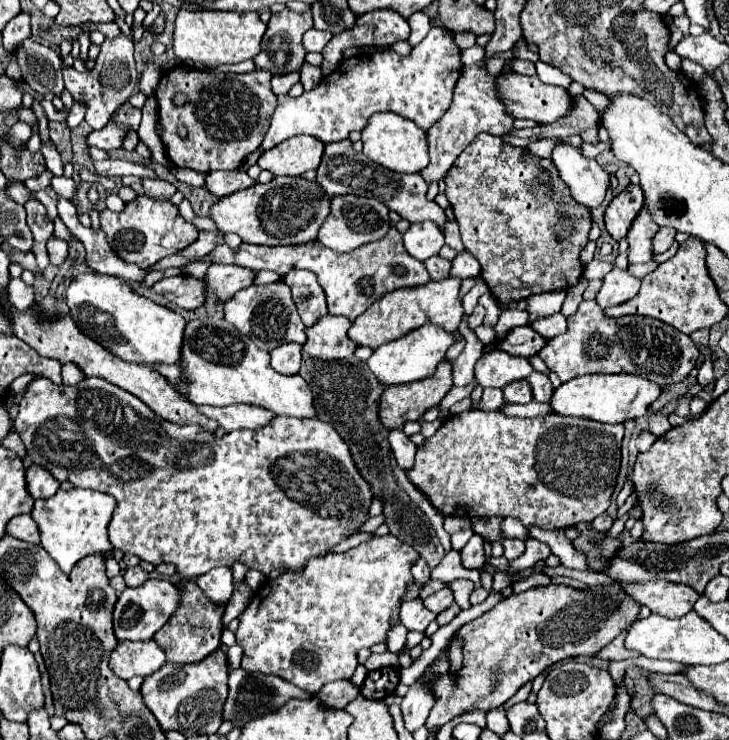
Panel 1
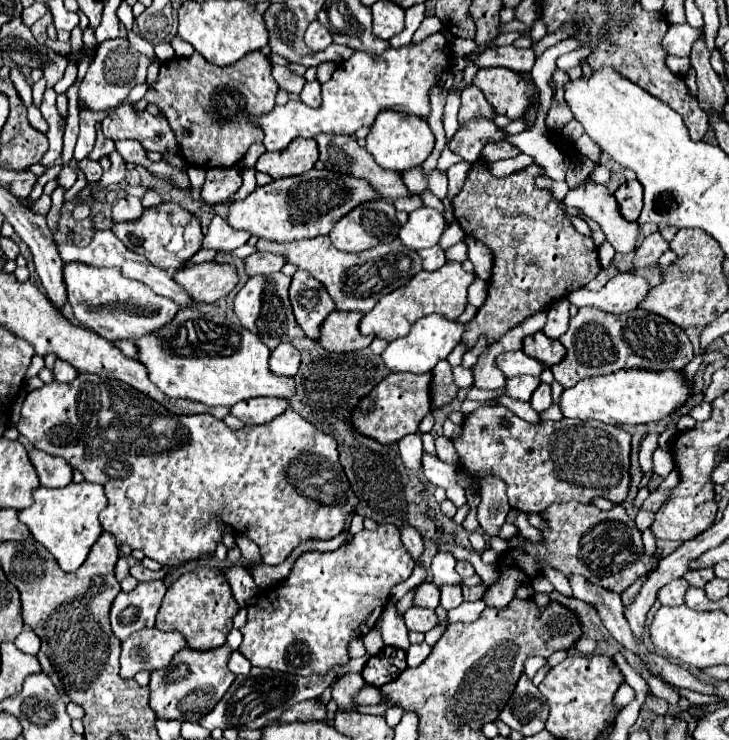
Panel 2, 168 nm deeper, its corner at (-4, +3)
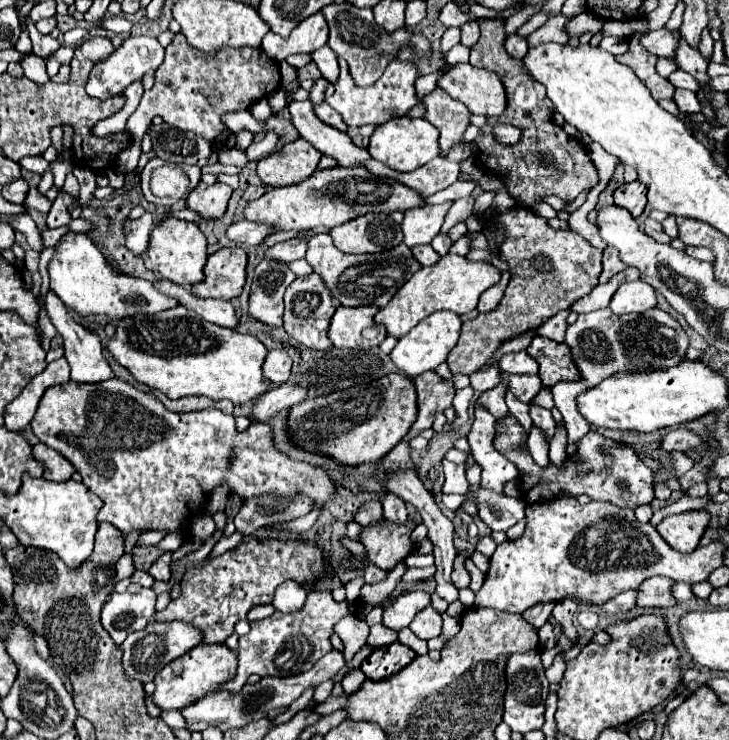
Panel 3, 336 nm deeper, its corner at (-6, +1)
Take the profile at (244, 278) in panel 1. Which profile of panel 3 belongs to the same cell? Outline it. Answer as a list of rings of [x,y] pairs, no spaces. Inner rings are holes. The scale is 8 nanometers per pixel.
[[[292,238],[292,240],[280,242],[280,244],[274,244],[272,248],[268,248],[266,258],[276,258],[276,260],[282,260],[282,262],[288,264],[288,262],[294,262],[298,258],[304,258],[306,248],[308,248],[306,240]]]

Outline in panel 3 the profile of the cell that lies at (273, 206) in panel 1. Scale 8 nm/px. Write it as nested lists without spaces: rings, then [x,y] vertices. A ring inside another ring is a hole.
[[[336,166],[328,170],[316,170],[310,178],[306,178],[300,184],[266,190],[264,196],[246,206],[244,216],[248,220],[274,224],[278,232],[284,232],[284,230],[304,230],[304,228],[314,230],[316,226],[334,228],[368,212],[392,214],[394,210],[404,212],[424,204],[426,204],[424,196],[420,196],[416,190],[404,186],[394,178],[370,174],[364,166],[352,166],[352,168]]]

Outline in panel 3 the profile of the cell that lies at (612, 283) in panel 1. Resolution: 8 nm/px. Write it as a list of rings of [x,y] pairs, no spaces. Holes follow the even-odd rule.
[[[642,280],[620,284],[610,302],[610,310],[614,314],[640,314],[650,308],[656,308],[656,292]]]

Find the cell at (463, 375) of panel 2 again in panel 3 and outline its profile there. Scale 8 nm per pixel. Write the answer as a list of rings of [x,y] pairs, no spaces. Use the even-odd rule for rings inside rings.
[[[470,386],[456,392],[454,402],[452,402],[452,408],[456,410],[456,420],[454,420],[456,426],[462,426],[468,422],[468,408],[472,400],[474,400],[474,390]]]

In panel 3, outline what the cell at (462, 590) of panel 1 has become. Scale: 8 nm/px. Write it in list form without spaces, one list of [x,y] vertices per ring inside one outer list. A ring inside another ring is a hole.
[[[410,554],[404,560],[404,564],[406,564],[406,568],[426,568],[426,566],[434,564],[434,558],[432,558],[432,554],[426,554],[426,556],[422,556],[422,554]]]

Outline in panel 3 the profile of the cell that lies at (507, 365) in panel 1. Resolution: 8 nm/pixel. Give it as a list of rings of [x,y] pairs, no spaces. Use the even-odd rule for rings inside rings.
[[[526,350],[502,356],[498,366],[506,374],[538,374],[538,362]]]

